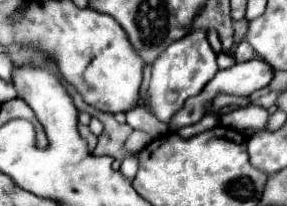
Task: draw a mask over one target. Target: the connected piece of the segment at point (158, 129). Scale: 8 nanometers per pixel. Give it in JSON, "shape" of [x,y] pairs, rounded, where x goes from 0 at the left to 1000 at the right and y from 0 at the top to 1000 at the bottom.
{"shape":[[[512,325],[512,335],[498,345],[498,413],[491,413],[484,490],[477,490],[477,510],[470,510],[456,539],[443,539],[436,558],[443,558],[443,607],[449,607],[449,617],[463,617],[463,626],[498,626],[498,636],[512,636],[526,665],[554,665],[554,655],[582,646],[582,607],[561,597],[554,578],[540,578],[533,549],[505,519],[519,364],[526,364],[526,345],[519,345],[519,325]]]}

